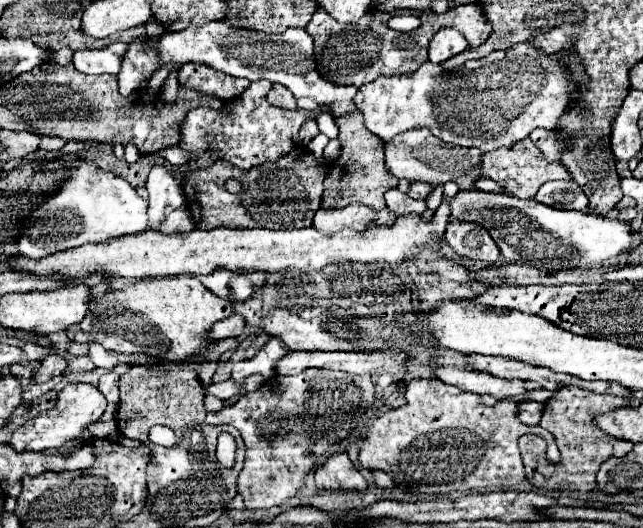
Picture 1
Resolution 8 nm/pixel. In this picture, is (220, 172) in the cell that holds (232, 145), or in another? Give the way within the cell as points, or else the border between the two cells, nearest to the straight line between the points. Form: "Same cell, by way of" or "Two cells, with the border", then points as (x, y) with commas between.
Two cells, with the border (183, 178), (189, 172), (207, 169), (219, 160), (227, 161), (230, 165), (235, 165), (242, 171), (250, 171), (250, 169), (268, 163)

